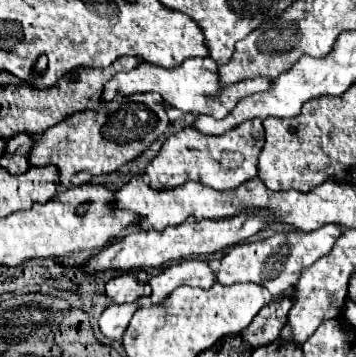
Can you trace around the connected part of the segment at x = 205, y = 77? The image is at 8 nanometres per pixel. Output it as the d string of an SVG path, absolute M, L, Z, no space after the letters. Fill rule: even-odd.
M203 57L203 59L187 59L183 61L183 65L177 65L175 69L161 69L159 65L151 65L147 61L143 61L141 65L137 65L135 69L131 69L129 73L121 71L117 73L103 89L101 101L113 101L115 97L127 97L133 93L145 93L145 91L155 91L163 97L165 103L169 103L171 107L183 111L183 113L193 113L193 115L211 115L215 119L223 119L227 117L227 113L231 113L231 109L247 95L265 91L271 87L271 79L265 77L255 77L255 79L247 79L247 81L239 81L233 83L229 87L221 87L219 85L219 77L217 77L217 63L211 57Z

